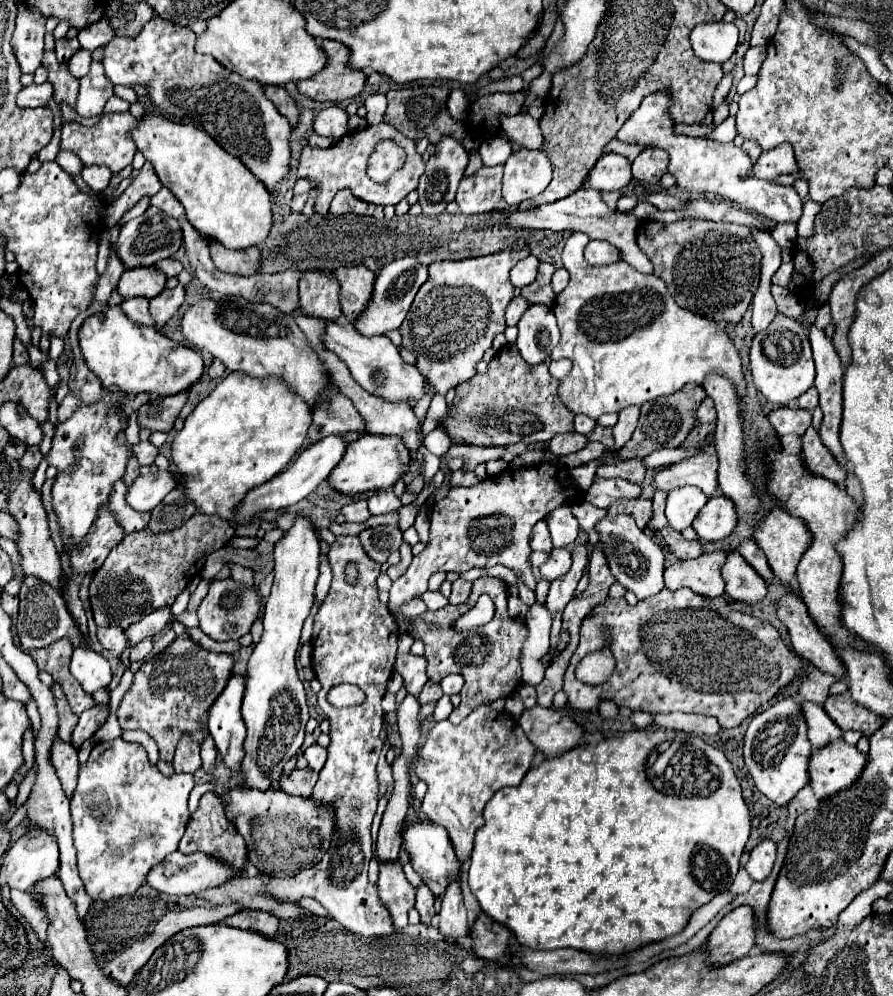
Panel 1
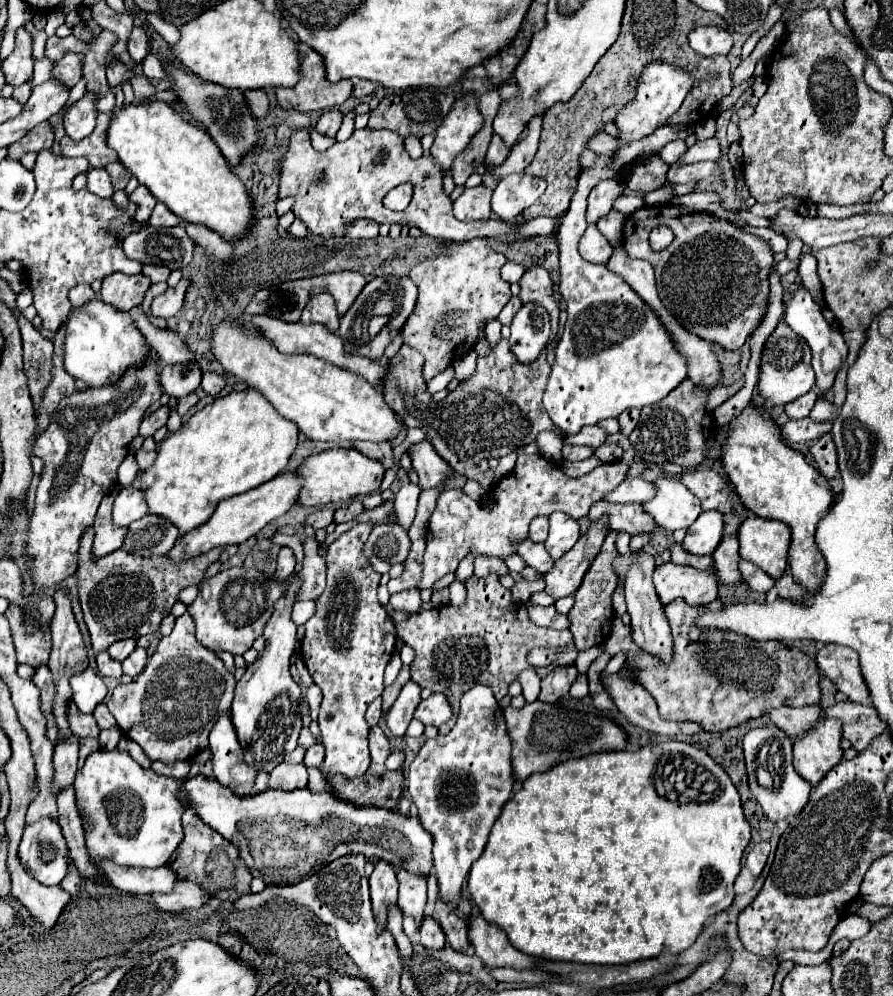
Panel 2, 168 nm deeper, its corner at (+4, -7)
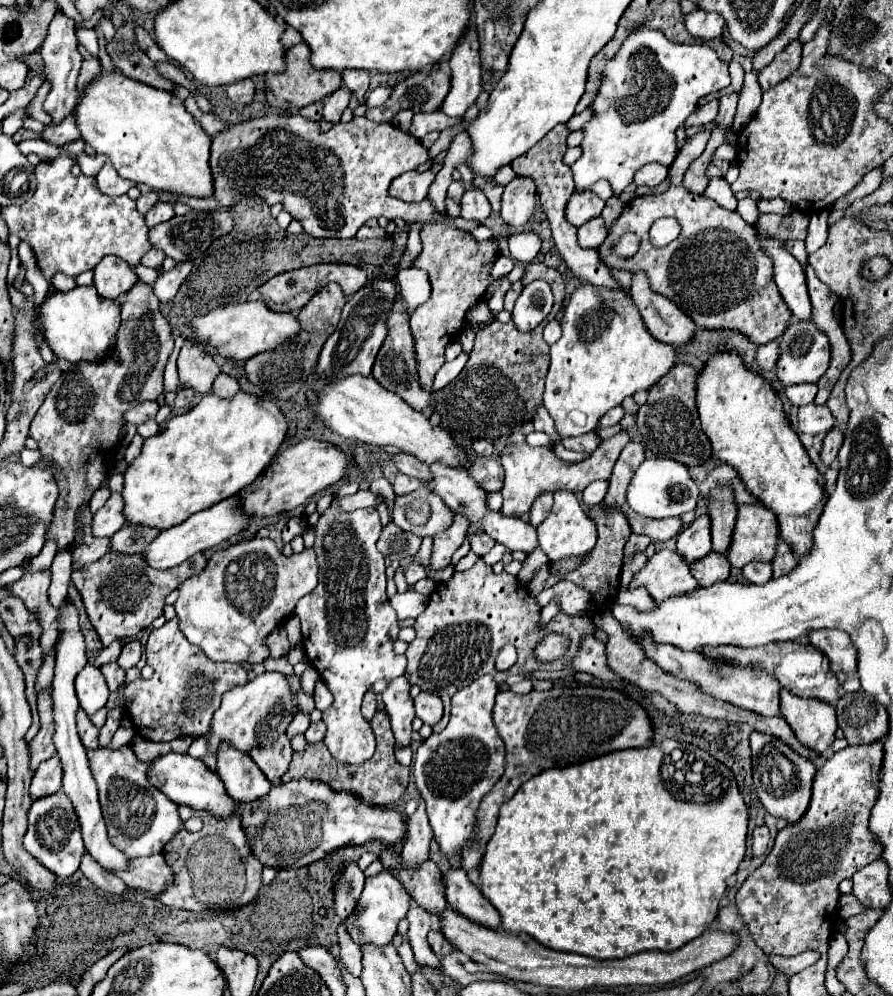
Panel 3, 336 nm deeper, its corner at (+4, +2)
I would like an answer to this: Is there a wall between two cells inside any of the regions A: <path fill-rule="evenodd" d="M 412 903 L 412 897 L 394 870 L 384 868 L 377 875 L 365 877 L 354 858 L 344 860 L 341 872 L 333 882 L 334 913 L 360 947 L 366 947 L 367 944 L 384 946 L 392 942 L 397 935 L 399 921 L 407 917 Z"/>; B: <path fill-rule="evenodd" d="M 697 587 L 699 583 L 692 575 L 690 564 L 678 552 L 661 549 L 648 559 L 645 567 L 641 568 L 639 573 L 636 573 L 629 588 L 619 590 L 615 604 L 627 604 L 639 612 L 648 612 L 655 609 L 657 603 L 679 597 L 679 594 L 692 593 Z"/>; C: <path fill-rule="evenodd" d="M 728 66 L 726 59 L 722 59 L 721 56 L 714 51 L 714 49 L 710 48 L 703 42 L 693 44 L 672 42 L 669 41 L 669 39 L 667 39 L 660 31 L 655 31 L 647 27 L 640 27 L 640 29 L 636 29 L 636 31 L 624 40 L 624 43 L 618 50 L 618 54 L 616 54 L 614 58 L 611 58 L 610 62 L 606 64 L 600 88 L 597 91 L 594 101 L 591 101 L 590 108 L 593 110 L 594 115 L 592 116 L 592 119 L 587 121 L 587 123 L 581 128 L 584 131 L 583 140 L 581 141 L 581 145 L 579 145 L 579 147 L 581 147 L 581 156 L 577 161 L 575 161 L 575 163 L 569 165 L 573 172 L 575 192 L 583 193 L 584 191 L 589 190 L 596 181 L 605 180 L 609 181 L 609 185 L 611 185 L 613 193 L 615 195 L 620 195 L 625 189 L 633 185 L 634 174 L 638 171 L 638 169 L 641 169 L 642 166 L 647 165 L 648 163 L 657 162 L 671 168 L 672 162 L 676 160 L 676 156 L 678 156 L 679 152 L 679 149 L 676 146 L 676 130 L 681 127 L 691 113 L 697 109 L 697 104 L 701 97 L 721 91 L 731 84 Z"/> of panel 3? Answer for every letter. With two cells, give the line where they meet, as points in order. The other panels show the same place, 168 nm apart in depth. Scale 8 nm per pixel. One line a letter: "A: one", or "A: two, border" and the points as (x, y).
A: two, border (366, 877), (353, 911), (342, 921)
B: two, border (629, 588), (642, 584), (657, 602)
C: one

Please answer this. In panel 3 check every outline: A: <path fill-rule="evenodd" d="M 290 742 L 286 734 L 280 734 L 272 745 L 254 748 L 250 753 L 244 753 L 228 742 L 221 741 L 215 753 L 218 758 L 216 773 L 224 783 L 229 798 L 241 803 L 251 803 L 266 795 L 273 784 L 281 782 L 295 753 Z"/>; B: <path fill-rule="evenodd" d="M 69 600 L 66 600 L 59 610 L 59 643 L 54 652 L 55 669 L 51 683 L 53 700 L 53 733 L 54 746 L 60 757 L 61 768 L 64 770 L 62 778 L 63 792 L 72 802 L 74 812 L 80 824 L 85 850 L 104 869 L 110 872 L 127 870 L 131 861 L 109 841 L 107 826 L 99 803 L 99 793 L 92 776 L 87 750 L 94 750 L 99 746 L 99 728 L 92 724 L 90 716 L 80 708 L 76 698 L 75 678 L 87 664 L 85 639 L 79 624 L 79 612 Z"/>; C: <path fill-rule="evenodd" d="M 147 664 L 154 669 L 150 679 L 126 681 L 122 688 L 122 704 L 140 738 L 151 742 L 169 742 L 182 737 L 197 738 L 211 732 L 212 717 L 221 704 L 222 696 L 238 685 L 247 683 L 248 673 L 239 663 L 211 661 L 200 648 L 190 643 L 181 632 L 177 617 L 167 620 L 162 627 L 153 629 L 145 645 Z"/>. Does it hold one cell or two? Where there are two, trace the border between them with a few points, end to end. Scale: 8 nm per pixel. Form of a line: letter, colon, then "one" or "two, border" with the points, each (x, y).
A: two, border (248, 753), (259, 770), (273, 783)
B: two, border (79, 707), (75, 712), (75, 725), (79, 739), (87, 749)
C: one

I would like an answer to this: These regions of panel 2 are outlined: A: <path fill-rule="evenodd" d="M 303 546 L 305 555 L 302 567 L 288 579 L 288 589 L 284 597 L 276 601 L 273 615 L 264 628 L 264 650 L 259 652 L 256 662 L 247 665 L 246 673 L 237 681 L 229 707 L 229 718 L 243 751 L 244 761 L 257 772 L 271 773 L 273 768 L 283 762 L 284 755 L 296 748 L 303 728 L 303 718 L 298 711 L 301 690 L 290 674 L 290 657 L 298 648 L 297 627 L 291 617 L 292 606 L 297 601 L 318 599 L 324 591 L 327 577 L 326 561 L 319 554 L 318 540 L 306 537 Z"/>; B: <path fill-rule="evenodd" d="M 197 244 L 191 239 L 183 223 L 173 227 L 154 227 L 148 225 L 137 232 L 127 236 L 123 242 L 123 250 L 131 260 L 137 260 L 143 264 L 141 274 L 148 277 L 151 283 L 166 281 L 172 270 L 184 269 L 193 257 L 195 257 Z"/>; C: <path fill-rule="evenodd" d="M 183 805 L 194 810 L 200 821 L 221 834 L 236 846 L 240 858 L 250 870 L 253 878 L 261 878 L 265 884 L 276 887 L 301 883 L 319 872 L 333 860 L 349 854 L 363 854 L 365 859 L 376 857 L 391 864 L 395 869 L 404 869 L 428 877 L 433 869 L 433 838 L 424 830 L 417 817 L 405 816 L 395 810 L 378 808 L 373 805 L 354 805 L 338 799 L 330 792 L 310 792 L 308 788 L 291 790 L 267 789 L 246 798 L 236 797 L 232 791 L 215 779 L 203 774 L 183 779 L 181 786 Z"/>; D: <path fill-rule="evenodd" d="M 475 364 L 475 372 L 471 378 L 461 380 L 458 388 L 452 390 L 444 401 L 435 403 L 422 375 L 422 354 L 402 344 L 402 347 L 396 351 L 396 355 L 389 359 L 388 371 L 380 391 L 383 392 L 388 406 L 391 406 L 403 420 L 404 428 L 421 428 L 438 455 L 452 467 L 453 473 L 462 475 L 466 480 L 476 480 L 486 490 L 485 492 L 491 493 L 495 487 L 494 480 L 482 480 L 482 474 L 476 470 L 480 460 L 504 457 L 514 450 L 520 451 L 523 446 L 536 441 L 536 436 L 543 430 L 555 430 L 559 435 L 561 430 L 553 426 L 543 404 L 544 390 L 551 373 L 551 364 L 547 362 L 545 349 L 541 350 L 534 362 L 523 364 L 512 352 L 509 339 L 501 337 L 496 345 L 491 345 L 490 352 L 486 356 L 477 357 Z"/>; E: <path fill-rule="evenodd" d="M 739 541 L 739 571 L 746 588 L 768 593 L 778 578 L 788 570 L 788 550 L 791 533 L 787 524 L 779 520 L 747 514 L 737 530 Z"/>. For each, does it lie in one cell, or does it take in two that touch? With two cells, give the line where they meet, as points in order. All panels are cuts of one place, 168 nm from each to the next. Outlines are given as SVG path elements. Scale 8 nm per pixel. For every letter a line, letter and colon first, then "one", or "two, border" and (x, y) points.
A: two, border (294, 575), (300, 581), (300, 585), (295, 592), (294, 597), (296, 601)
B: two, border (143, 265), (145, 263), (166, 265), (171, 270)
C: one
D: one
E: two, border (740, 559), (751, 561), (763, 569), (774, 581)

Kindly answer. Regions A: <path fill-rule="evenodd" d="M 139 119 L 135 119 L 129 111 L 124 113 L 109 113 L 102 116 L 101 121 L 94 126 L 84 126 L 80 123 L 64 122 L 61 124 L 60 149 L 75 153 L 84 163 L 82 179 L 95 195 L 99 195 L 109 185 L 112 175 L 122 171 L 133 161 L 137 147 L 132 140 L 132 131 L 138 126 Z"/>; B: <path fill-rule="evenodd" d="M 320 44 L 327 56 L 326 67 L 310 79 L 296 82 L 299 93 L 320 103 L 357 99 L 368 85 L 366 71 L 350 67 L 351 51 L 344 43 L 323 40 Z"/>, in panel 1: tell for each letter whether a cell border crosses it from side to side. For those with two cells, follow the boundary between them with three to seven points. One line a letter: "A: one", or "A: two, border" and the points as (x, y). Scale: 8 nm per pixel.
A: two, border (85, 167), (104, 165), (113, 173)
B: one

